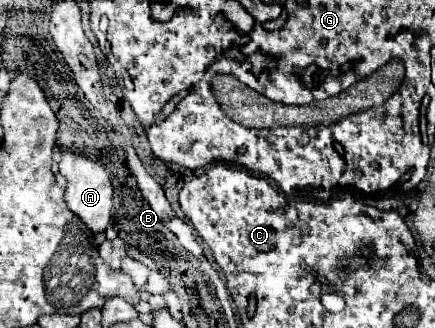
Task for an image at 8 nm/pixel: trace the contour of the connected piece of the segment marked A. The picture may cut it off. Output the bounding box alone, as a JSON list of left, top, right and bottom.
[60,151,112,233]

